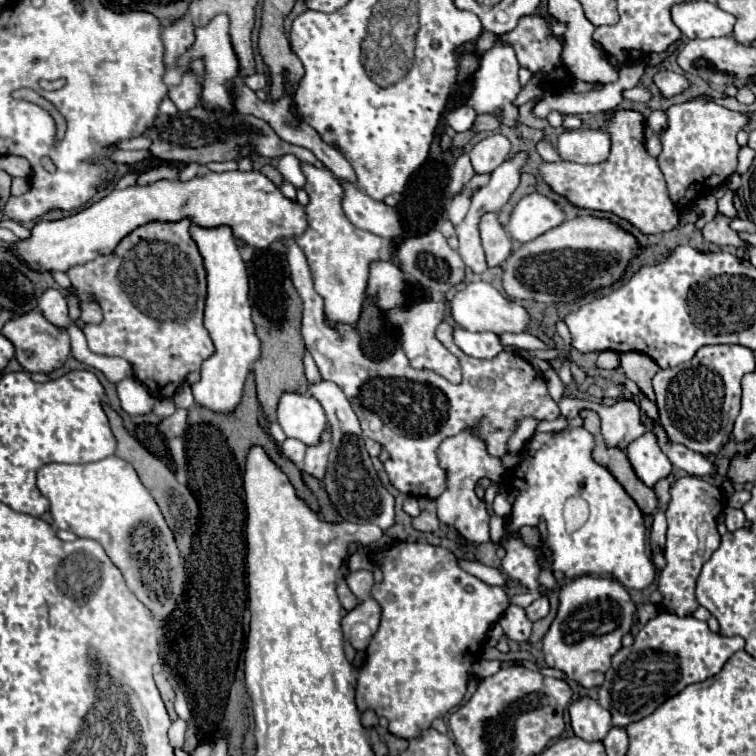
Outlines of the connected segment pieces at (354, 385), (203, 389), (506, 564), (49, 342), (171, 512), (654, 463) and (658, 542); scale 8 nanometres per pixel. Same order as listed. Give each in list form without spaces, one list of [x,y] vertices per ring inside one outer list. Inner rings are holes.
[[[293,240],[285,242],[285,248],[287,248],[287,262],[289,262],[291,280],[293,280],[297,292],[303,300],[303,340],[305,340],[305,348],[313,356],[317,368],[321,372],[321,378],[335,382],[345,392],[347,400],[351,402],[351,406],[355,408],[355,412],[359,416],[363,436],[371,438],[371,440],[379,442],[383,448],[387,448],[389,460],[383,466],[385,466],[385,472],[387,472],[391,484],[399,492],[405,492],[409,496],[417,496],[417,498],[419,496],[437,498],[443,492],[445,476],[443,476],[443,470],[439,468],[435,450],[441,444],[441,440],[461,432],[467,426],[477,428],[481,438],[487,442],[491,456],[501,458],[507,452],[507,440],[515,434],[515,430],[519,428],[523,418],[529,418],[529,416],[535,418],[535,420],[555,420],[555,418],[559,418],[559,406],[549,396],[545,378],[539,372],[535,372],[533,366],[523,356],[503,350],[499,356],[495,356],[495,360],[471,358],[457,348],[457,344],[453,342],[453,326],[447,324],[447,322],[443,322],[437,328],[437,336],[461,362],[461,366],[463,366],[461,384],[451,384],[431,370],[411,368],[403,350],[395,350],[387,360],[381,360],[381,362],[369,360],[361,352],[361,338],[359,338],[355,328],[351,328],[349,324],[329,324],[329,320],[325,316],[323,298],[313,288],[311,270],[307,266],[307,260],[305,260],[305,254],[301,252],[301,248]]]
[[[191,224],[189,228],[193,242],[199,248],[203,266],[207,272],[207,300],[205,300],[205,328],[215,344],[215,354],[211,354],[201,364],[201,380],[191,386],[195,402],[211,408],[215,412],[231,412],[243,392],[243,382],[253,362],[259,358],[259,338],[255,334],[255,324],[251,320],[251,301],[249,299],[249,274],[231,226],[203,228]]]
[[[509,538],[503,544],[503,548],[505,548],[505,556],[501,560],[503,572],[529,588],[529,594],[513,596],[511,604],[527,608],[539,596],[539,582],[537,582],[539,564],[535,560],[535,552],[531,548],[525,548],[525,544],[515,538]]]
[[[31,310],[31,312],[27,312],[27,314],[23,314],[23,316],[11,318],[11,320],[3,326],[1,334],[13,342],[13,346],[15,346],[15,350],[17,350],[15,358],[19,360],[19,364],[21,364],[27,372],[45,372],[45,374],[49,374],[51,370],[63,366],[63,362],[67,360],[69,350],[71,350],[67,330],[51,324],[51,322],[41,314],[41,310]]]
[[[105,402],[105,414],[107,414],[109,422],[111,422],[111,430],[113,430],[113,436],[115,436],[115,440],[117,440],[117,452],[115,452],[115,456],[127,460],[127,462],[137,470],[141,482],[143,482],[145,488],[153,494],[157,506],[161,508],[161,512],[163,512],[163,516],[165,516],[165,522],[167,522],[169,528],[173,530],[173,536],[175,536],[175,542],[177,542],[181,554],[185,554],[185,550],[191,548],[191,540],[193,540],[193,534],[195,534],[195,530],[197,530],[197,516],[199,516],[199,506],[197,506],[193,494],[189,492],[187,486],[183,486],[183,484],[179,484],[179,482],[175,480],[173,472],[171,472],[159,458],[155,458],[153,454],[149,454],[149,452],[123,428],[123,422],[121,422],[119,414],[113,412],[107,402]]]
[[[647,430],[641,438],[633,440],[627,446],[627,456],[631,466],[635,468],[637,478],[647,486],[653,486],[659,478],[667,476],[673,470],[671,460],[667,460],[657,442],[657,436],[651,430]]]
[[[657,508],[650,533],[650,543],[653,553],[661,553],[666,542],[667,520],[663,510]]]

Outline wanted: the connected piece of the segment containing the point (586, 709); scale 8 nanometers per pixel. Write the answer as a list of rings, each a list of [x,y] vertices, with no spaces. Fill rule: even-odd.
[[[589,696],[571,702],[569,716],[573,732],[587,742],[601,742],[613,726],[611,714]]]

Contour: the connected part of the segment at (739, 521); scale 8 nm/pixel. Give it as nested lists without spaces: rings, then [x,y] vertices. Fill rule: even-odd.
[[[727,506],[723,510],[723,514],[725,514],[725,524],[727,524],[729,532],[733,532],[733,530],[737,530],[737,528],[741,528],[745,524],[745,516],[743,516],[741,510],[735,510],[735,508]]]

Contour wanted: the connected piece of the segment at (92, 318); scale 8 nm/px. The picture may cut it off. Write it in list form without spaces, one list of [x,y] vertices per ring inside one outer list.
[[[81,302],[81,320],[85,324],[101,324],[103,314],[95,302]]]

